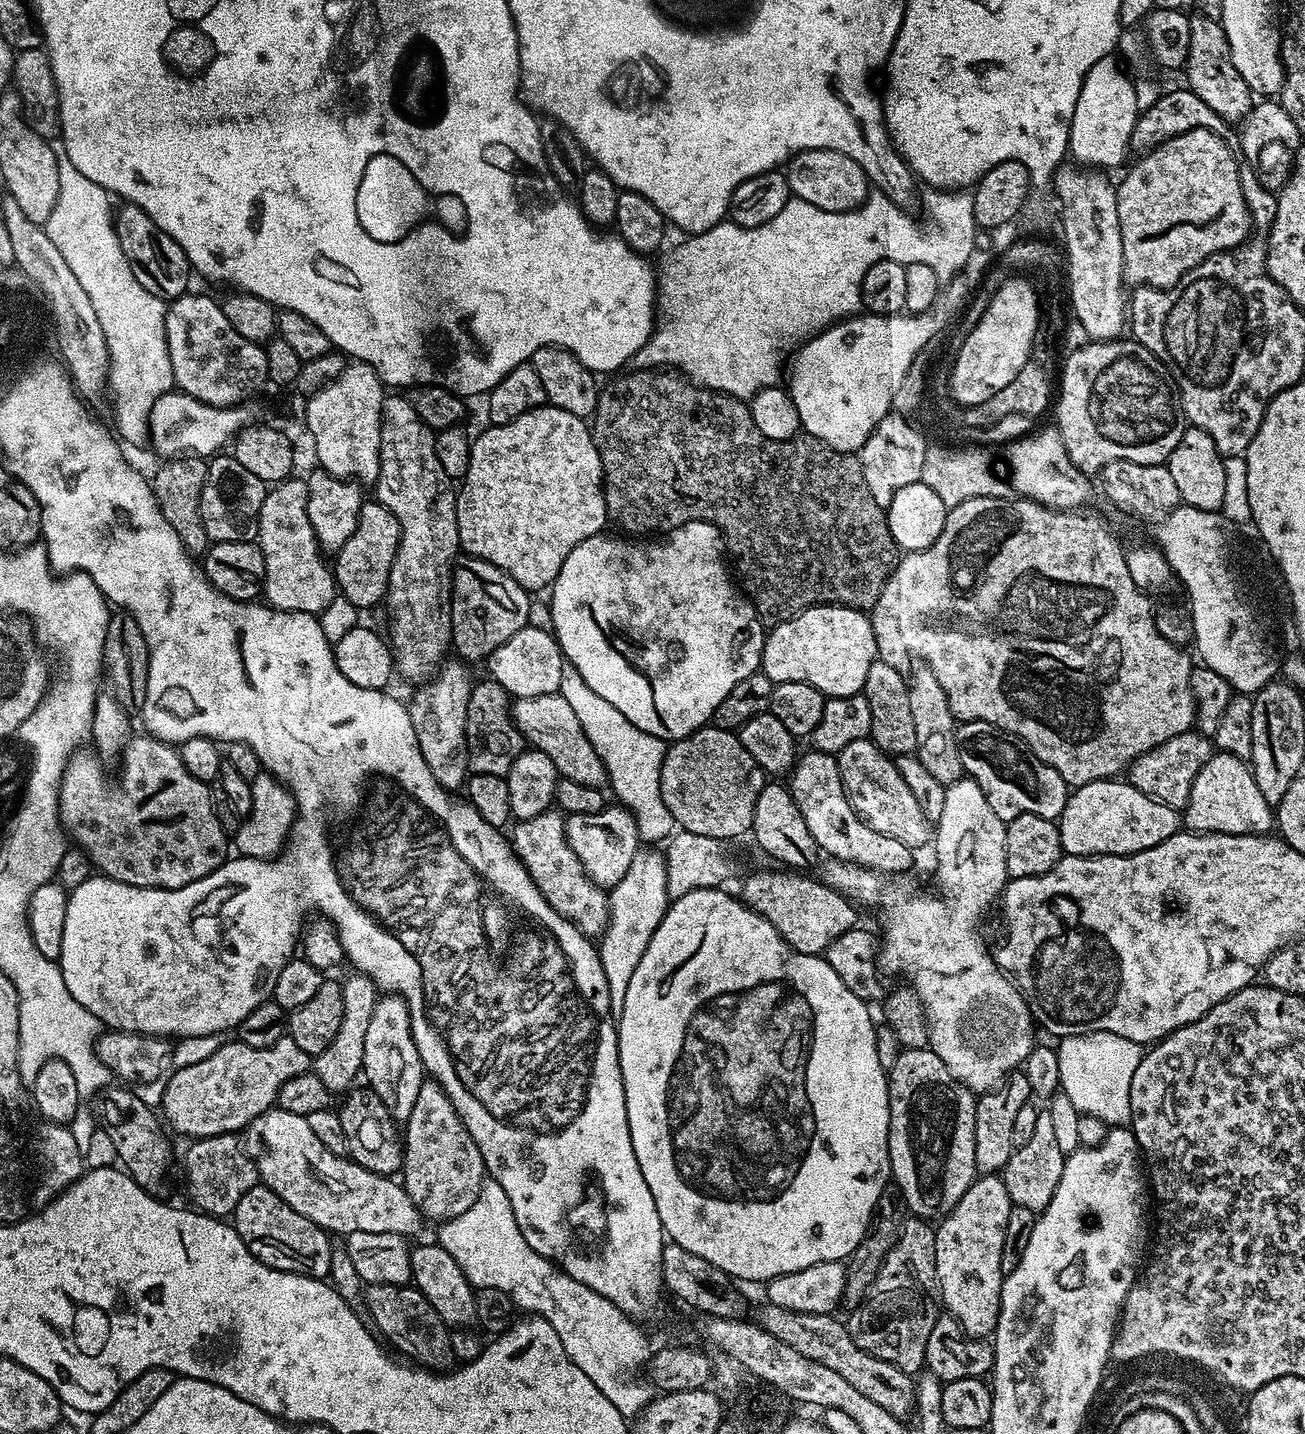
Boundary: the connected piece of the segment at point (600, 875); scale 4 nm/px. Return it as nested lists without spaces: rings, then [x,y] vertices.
[[[606,806],[598,814],[574,814],[568,816],[564,824],[564,833],[570,842],[570,850],[578,854],[578,862],[595,884],[605,890],[618,886],[626,875],[637,851],[642,847],[638,826],[632,812],[623,806]]]

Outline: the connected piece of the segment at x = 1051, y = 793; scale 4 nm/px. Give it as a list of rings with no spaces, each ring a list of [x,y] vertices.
[[[969,720],[956,729],[956,741],[965,773],[978,782],[982,794],[998,818],[1010,821],[1018,814],[1038,814],[1038,818],[1059,821],[1070,795],[1070,786],[1046,762],[1042,762],[1016,737],[990,722]]]

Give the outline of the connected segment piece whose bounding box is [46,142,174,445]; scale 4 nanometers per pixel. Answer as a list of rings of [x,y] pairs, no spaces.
[[[62,142],[52,144],[54,154],[58,158],[58,202],[54,202],[54,211],[50,213],[47,222],[48,237],[50,242],[54,242],[54,246],[58,246],[58,251],[62,254],[62,258],[66,258],[66,266],[70,266],[70,271],[74,274],[74,278],[78,278],[78,282],[82,282],[82,290],[86,290],[86,295],[90,298],[91,305],[98,316],[98,322],[102,326],[102,334],[106,334],[106,346],[108,347],[108,387],[107,391],[112,392],[112,408],[116,411],[116,428],[119,439],[125,445],[140,444],[149,439],[148,435],[148,419],[150,412],[154,406],[154,402],[158,402],[158,398],[162,398],[162,394],[173,391],[174,381],[172,379],[172,367],[170,366],[170,350],[166,346],[166,314],[168,313],[168,304],[159,300],[154,294],[150,294],[146,290],[146,286],[142,286],[142,282],[138,282],[138,278],[134,278],[132,273],[132,263],[126,258],[126,254],[122,250],[122,246],[118,242],[118,234],[116,233],[116,225],[113,216],[113,201],[110,199],[110,193],[102,186],[98,186],[98,182],[90,182],[90,178],[85,178],[81,172],[75,168],[74,162],[70,162],[70,154],[66,154],[66,146]]]

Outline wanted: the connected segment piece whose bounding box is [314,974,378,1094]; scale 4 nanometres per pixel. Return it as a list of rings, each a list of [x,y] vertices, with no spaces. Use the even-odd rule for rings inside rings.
[[[351,974],[342,980],[342,1026],[338,1026],[338,1034],[334,1034],[334,1042],[322,1050],[314,1058],[314,1071],[318,1078],[334,1094],[344,1094],[357,1083],[364,1071],[364,1047],[366,1046],[366,1030],[370,1027],[370,1014],[374,1014],[374,1006],[378,999],[378,989],[369,976]]]

